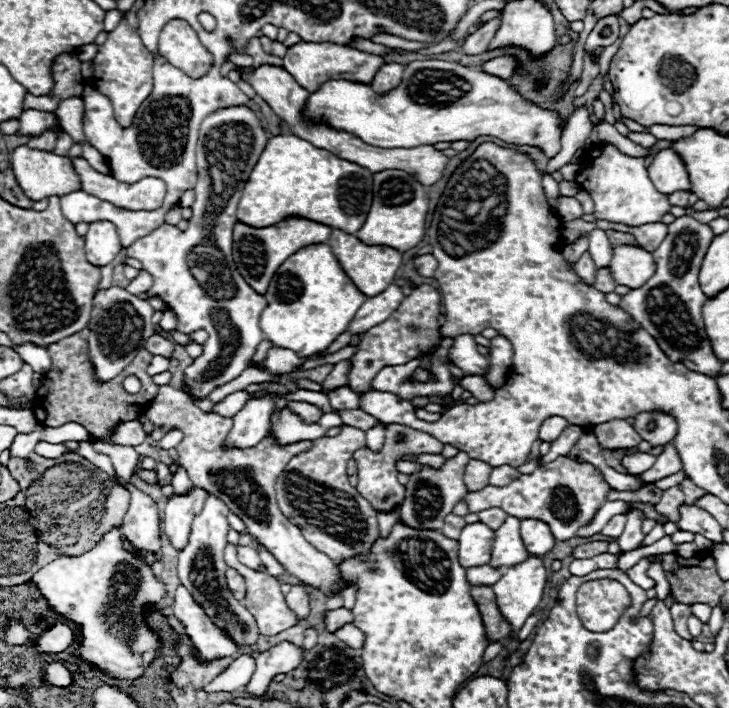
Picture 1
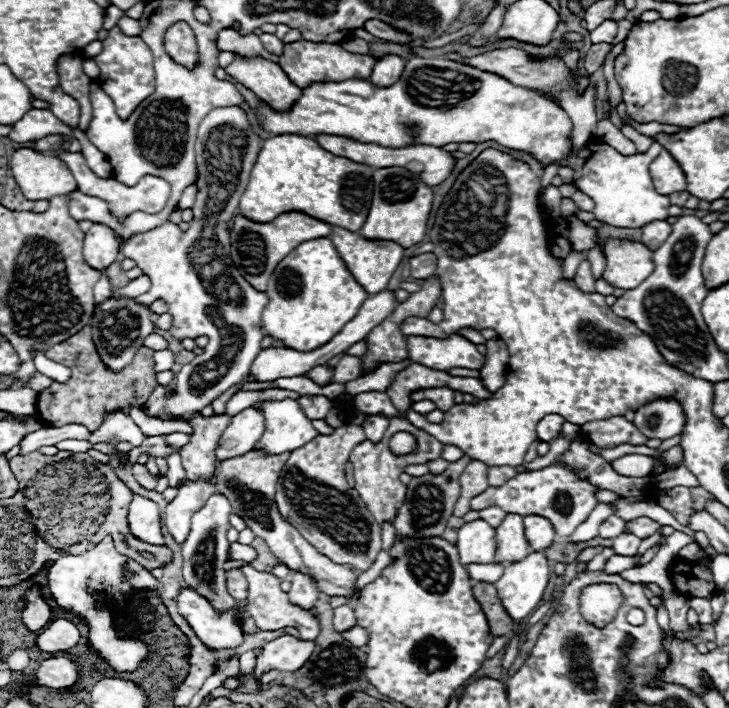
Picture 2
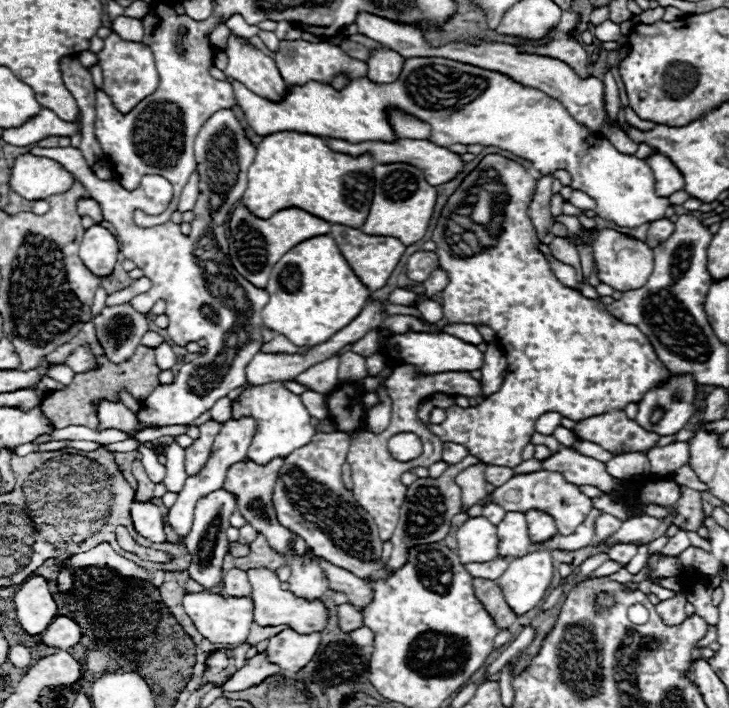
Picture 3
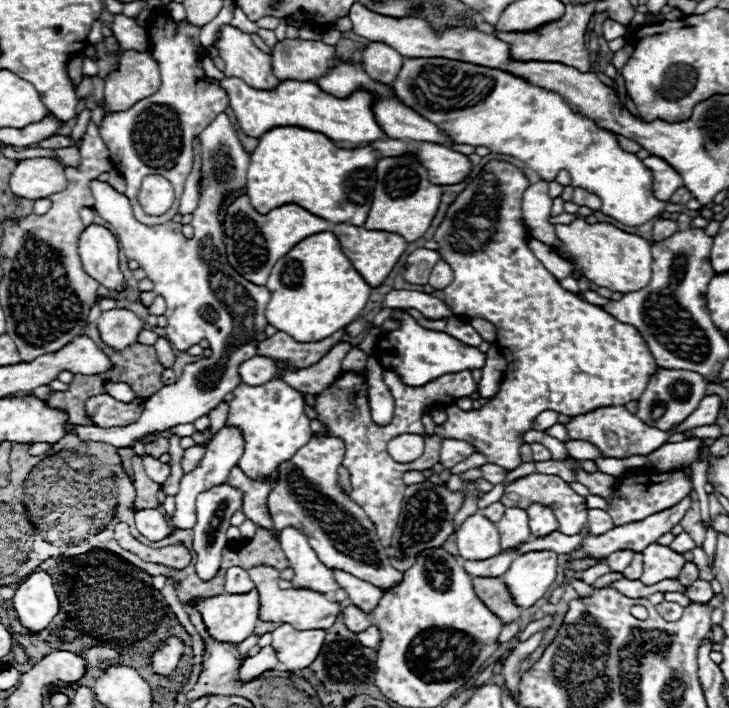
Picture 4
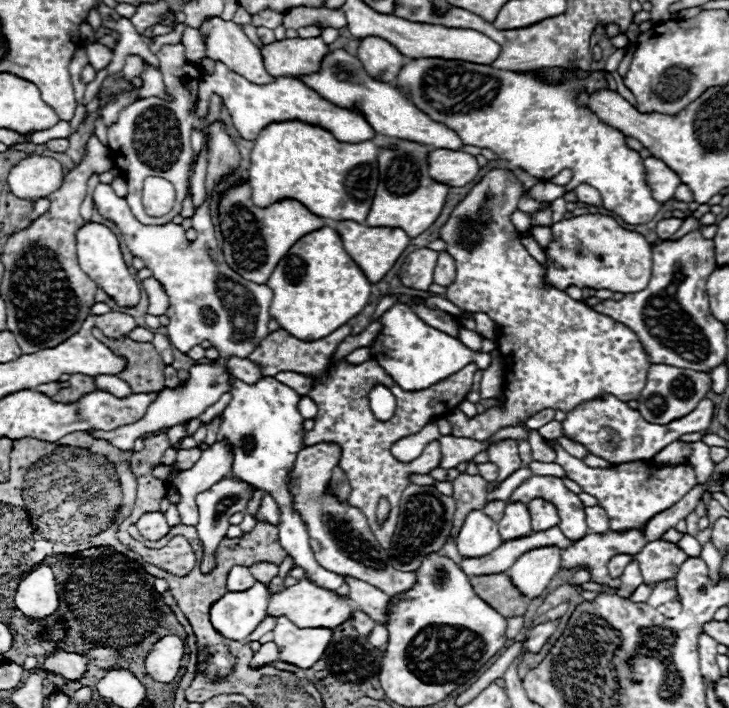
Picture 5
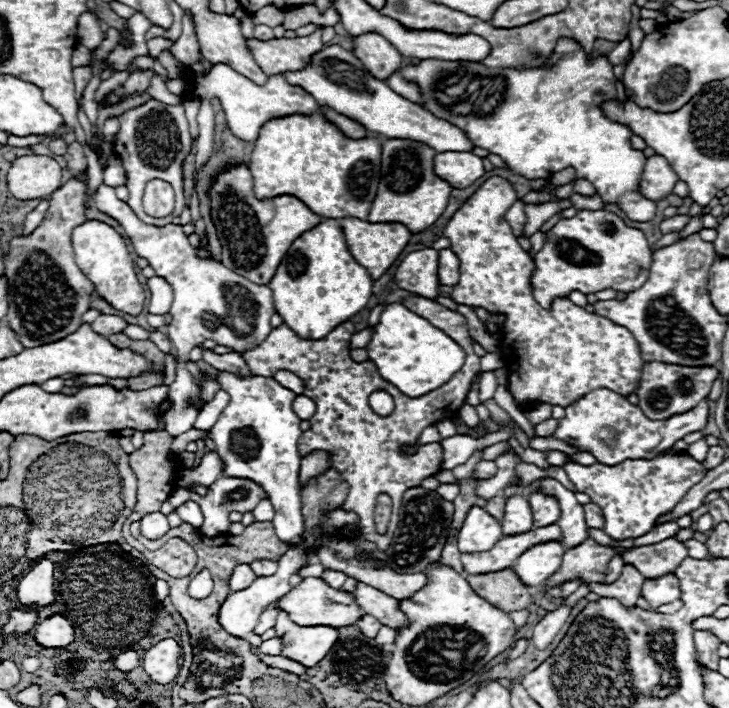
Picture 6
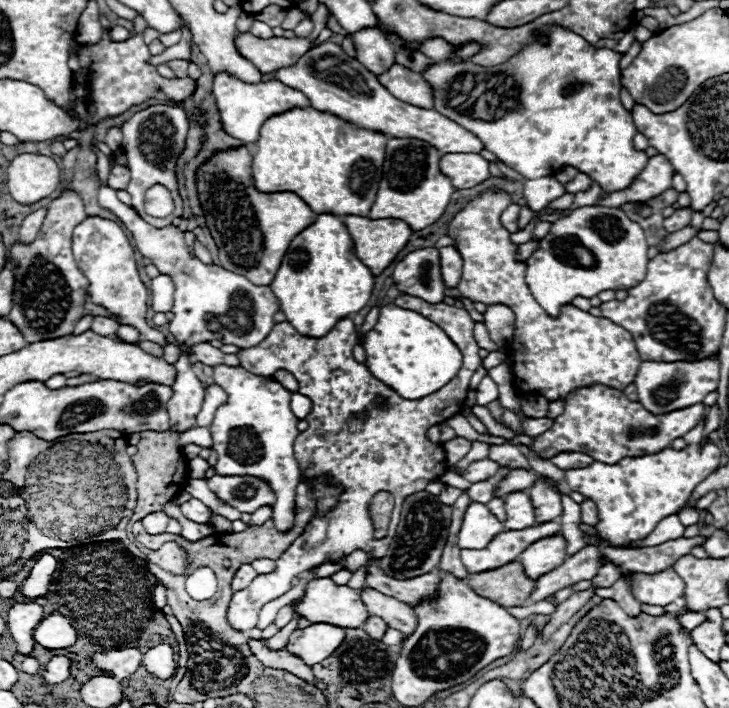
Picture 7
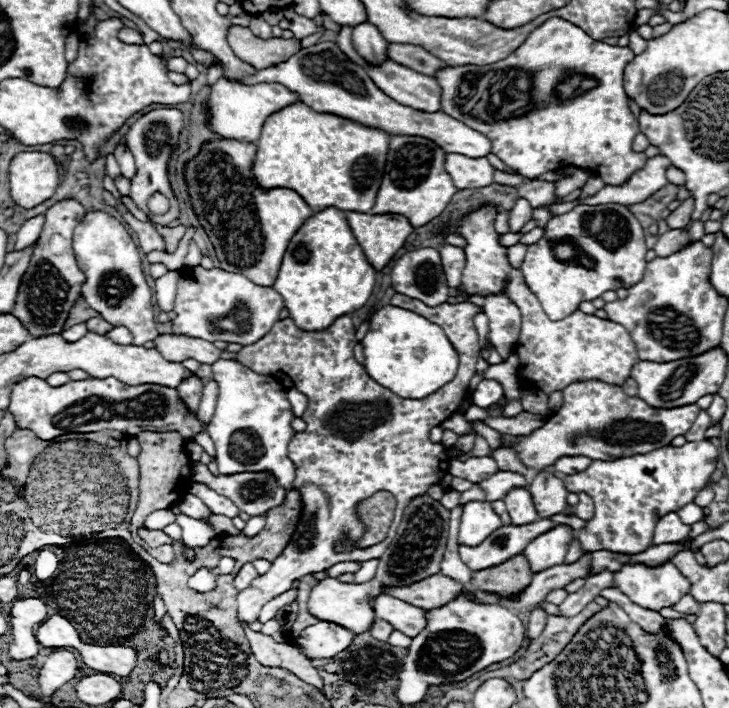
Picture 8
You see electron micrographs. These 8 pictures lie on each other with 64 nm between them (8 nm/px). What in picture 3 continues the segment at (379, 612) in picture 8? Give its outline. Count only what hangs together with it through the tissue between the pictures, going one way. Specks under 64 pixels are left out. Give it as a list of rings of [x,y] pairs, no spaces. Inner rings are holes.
[[[316,558],[316,560],[318,560],[318,564],[320,564],[320,568],[326,572],[330,590],[346,594],[348,600],[350,600],[350,604],[354,604],[354,606],[358,606],[358,608],[362,608],[362,606],[366,606],[366,604],[370,602],[370,598],[372,598],[372,588],[370,588],[370,584],[366,584],[362,578],[354,576],[352,572],[330,564],[330,562],[324,560],[324,558]]]

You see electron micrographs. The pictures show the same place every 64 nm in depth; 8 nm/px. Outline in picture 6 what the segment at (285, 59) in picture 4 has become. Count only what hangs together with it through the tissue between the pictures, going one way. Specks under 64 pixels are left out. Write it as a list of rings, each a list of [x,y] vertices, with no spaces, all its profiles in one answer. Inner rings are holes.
[[[322,27],[306,38],[274,38],[274,40],[248,40],[250,50],[254,50],[256,62],[266,70],[266,74],[296,72],[306,66],[306,62],[324,48]]]

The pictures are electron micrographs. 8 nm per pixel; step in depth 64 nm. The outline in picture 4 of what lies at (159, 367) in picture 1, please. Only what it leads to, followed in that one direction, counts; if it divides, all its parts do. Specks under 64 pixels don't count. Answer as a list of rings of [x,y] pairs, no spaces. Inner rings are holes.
[[[160,338],[156,344],[154,344],[156,352],[158,352],[158,362],[164,366],[164,368],[172,368],[174,364],[174,350],[172,350],[172,344],[164,338]]]

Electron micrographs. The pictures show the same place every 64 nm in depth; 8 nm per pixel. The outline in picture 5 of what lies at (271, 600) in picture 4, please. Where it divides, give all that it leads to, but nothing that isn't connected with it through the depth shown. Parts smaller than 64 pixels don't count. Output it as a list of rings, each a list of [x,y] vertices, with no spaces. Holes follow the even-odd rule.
[[[258,562],[258,564],[250,566],[250,574],[254,574],[254,578],[262,584],[270,584],[270,580],[278,574],[278,566],[268,564],[268,562]],[[300,580],[296,586],[290,586],[286,590],[270,594],[266,614],[268,616],[276,616],[276,618],[278,616],[286,616],[298,628],[334,628],[342,620],[350,618],[352,606],[344,598],[336,596],[332,590],[322,590],[322,588],[314,586],[308,580]]]

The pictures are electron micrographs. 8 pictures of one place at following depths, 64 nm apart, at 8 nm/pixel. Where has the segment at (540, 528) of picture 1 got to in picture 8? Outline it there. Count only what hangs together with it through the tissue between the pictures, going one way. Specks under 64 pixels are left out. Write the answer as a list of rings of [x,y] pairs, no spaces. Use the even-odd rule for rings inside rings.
[[[552,470],[538,472],[528,488],[530,488],[534,506],[536,506],[540,518],[550,518],[550,516],[566,510],[568,490],[566,490],[564,482],[554,476]]]

